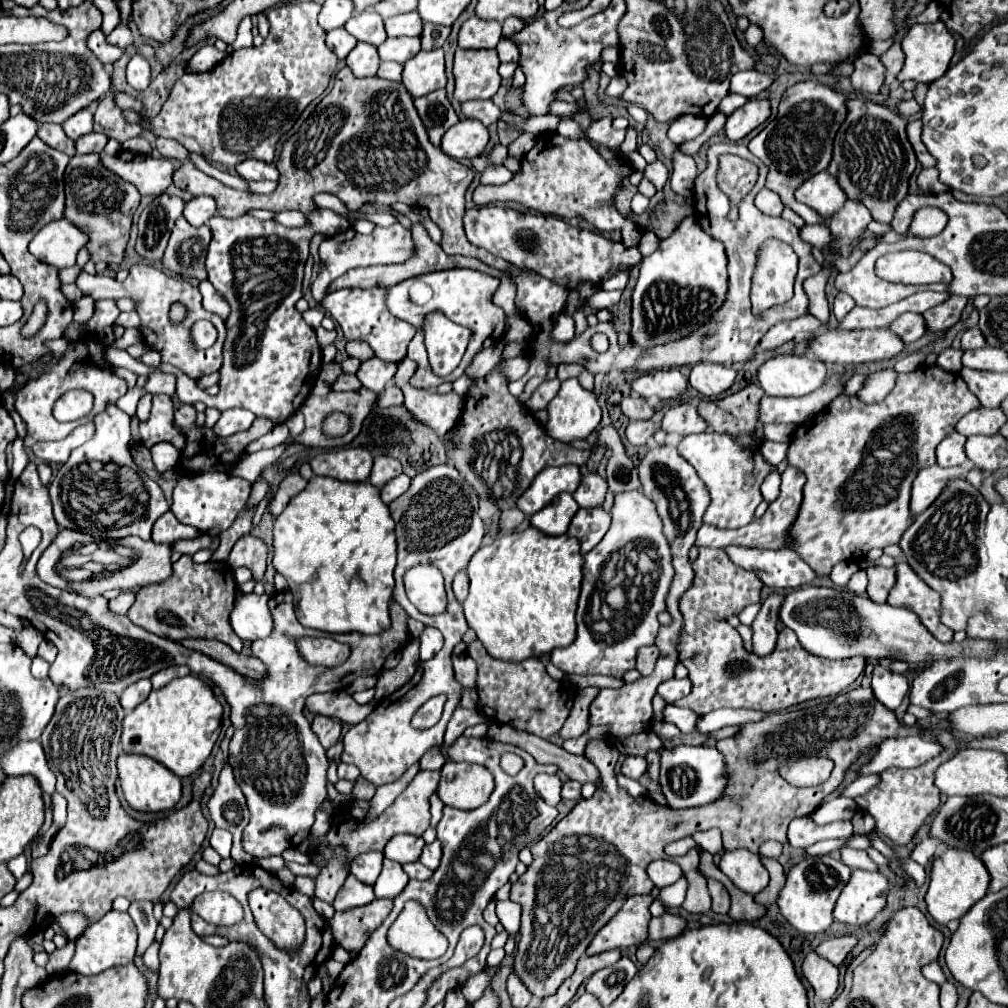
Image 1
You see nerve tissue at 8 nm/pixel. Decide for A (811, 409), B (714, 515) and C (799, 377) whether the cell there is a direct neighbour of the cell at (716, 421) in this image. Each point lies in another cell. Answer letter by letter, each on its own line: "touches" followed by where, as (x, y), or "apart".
A: touches (759, 409)
B: touches (733, 438)
C: touches (761, 388)

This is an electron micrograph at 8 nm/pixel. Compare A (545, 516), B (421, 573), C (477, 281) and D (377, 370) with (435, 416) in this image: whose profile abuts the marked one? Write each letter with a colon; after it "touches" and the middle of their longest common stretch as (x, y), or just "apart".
A: apart
B: apart
C: touches (413, 374)
D: touches (395, 372)

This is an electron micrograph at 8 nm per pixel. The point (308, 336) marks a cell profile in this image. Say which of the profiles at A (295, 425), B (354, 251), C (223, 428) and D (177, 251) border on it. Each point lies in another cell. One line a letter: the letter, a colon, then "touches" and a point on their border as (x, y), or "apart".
A: touches (291, 416)
B: touches (337, 232)
C: touches (241, 408)
D: touches (207, 250)

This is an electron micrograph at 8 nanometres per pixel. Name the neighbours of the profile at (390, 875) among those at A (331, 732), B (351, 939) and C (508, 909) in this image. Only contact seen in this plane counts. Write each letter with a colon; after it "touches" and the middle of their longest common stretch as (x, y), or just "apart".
A: apart
B: touches (385, 897)
C: apart

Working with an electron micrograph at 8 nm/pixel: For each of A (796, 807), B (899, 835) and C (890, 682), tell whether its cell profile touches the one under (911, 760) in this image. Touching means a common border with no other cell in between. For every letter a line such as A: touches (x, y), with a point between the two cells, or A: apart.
A: touches (895, 737)
B: touches (908, 768)
C: apart

